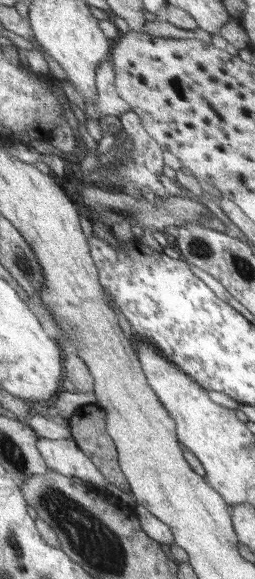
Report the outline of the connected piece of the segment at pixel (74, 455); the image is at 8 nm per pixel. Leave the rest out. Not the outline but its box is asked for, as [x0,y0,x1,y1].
[39,438,110,488]

